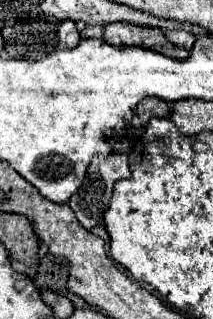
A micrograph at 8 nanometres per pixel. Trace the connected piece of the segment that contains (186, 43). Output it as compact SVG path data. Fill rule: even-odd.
M176 29L176 31L168 31L166 37L168 37L168 41L170 41L172 45L184 47L184 49L188 49L188 51L192 49L192 43L196 41L190 33L186 33L186 31L182 31L182 29L180 29L180 31L178 31L178 29Z

